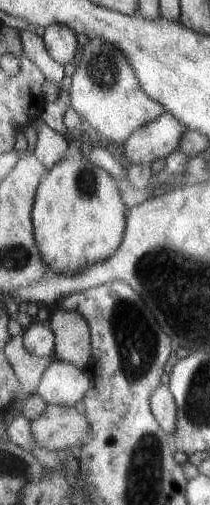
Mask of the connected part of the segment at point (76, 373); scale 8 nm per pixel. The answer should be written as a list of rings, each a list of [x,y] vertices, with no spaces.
[[[54,356],[51,367],[44,373],[38,393],[50,405],[81,406],[92,388],[88,373],[71,362]]]

